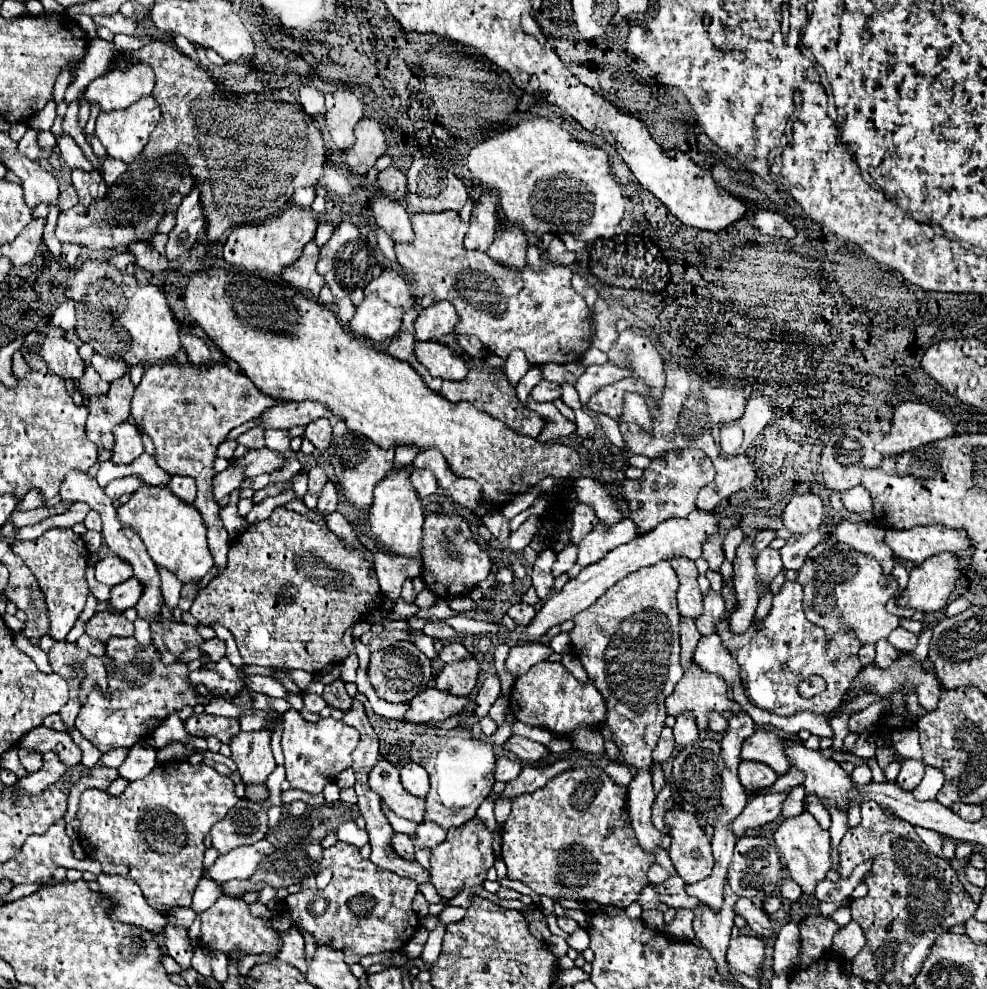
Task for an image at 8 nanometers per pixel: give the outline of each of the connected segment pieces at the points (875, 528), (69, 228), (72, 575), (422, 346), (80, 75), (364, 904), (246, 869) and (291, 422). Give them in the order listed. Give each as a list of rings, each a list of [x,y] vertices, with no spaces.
[[[842,519],[836,527],[836,537],[838,541],[848,543],[856,551],[878,559],[886,567],[884,571],[892,571],[894,553],[884,543],[884,529],[878,523],[868,525],[868,523],[856,523],[850,519]]]
[[[120,181],[110,187],[110,193],[106,195],[106,199],[100,199],[88,207],[78,203],[72,209],[62,211],[56,225],[56,237],[60,239],[60,243],[76,243],[90,249],[124,251],[132,243],[138,243],[138,241],[148,243],[158,233],[156,227],[160,219],[166,215],[166,211],[168,211],[166,201],[158,199],[156,195],[146,195],[146,193],[142,195],[140,191],[136,193],[132,183]]]
[[[50,529],[44,535],[40,535],[34,541],[14,541],[12,551],[24,559],[28,569],[34,573],[34,577],[40,583],[42,593],[46,595],[48,605],[48,617],[50,617],[50,637],[56,641],[62,641],[68,631],[74,627],[78,615],[84,609],[86,597],[88,597],[88,583],[86,583],[86,555],[88,549],[80,535],[76,535],[72,529]]]
[[[428,341],[428,343],[416,343],[416,357],[418,361],[430,371],[432,377],[460,381],[468,375],[466,363],[446,345]]]
[[[92,39],[88,43],[88,51],[86,51],[84,59],[76,67],[74,79],[70,81],[70,85],[66,89],[66,103],[76,101],[80,91],[86,89],[94,77],[100,77],[102,73],[106,73],[118,55],[120,55],[120,51],[112,43],[102,41],[102,39]]]
[[[342,841],[322,851],[320,867],[328,867],[334,873],[328,887],[320,891],[316,883],[302,883],[300,893],[288,895],[284,903],[294,923],[312,933],[316,943],[341,947],[348,965],[358,963],[364,955],[400,951],[420,927],[420,917],[412,909],[412,899],[418,891],[412,879],[380,871],[372,861],[362,859],[358,847]]]
[[[266,839],[248,845],[248,847],[236,847],[236,851],[220,855],[214,865],[204,873],[204,877],[224,883],[230,879],[248,879],[270,853],[274,853],[274,845]]]
[[[302,401],[302,403],[278,403],[270,409],[266,409],[262,415],[262,427],[264,429],[290,429],[296,425],[308,425],[314,419],[326,417],[334,419],[334,415],[320,403],[314,401]]]

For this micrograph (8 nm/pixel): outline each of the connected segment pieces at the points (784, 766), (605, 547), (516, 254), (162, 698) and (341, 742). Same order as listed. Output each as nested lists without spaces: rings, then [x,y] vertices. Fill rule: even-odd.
[[[756,731],[742,743],[742,759],[746,761],[760,761],[772,767],[778,775],[784,775],[790,769],[790,763],[784,755],[784,743],[776,733]]]
[[[622,517],[616,525],[610,525],[610,527],[604,523],[596,523],[594,529],[580,543],[576,543],[576,549],[578,549],[576,563],[580,567],[588,567],[590,563],[600,561],[614,547],[632,541],[636,535],[638,535],[638,529],[634,521],[630,521],[628,517]]]
[[[500,223],[496,227],[496,239],[488,247],[488,255],[506,267],[522,269],[526,265],[526,247],[528,239],[520,227]]]
[[[112,637],[106,643],[106,655],[114,663],[114,669],[106,667],[108,695],[92,691],[76,717],[76,729],[102,753],[116,747],[134,747],[146,733],[162,725],[168,719],[168,715],[180,711],[186,705],[206,705],[212,697],[224,697],[228,701],[232,699],[216,689],[208,689],[208,693],[212,693],[210,697],[198,693],[198,689],[192,687],[188,679],[188,665],[164,665],[154,643],[150,643],[148,647],[140,647],[140,643],[134,637]]]
[[[298,711],[284,713],[284,733],[282,733],[282,751],[284,751],[284,767],[286,781],[292,789],[302,789],[306,793],[322,793],[328,781],[334,781],[340,771],[352,765],[352,751],[358,743],[358,731],[344,725],[342,721],[318,719],[316,723],[308,723],[302,719]]]

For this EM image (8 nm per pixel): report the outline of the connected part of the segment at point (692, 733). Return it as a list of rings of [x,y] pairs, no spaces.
[[[684,711],[684,715],[676,715],[676,723],[672,729],[674,729],[676,743],[682,747],[686,747],[698,739],[696,719],[692,719],[692,715],[688,715],[688,711]]]

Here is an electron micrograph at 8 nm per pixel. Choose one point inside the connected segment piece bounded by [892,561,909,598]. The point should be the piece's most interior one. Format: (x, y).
(899, 572)

